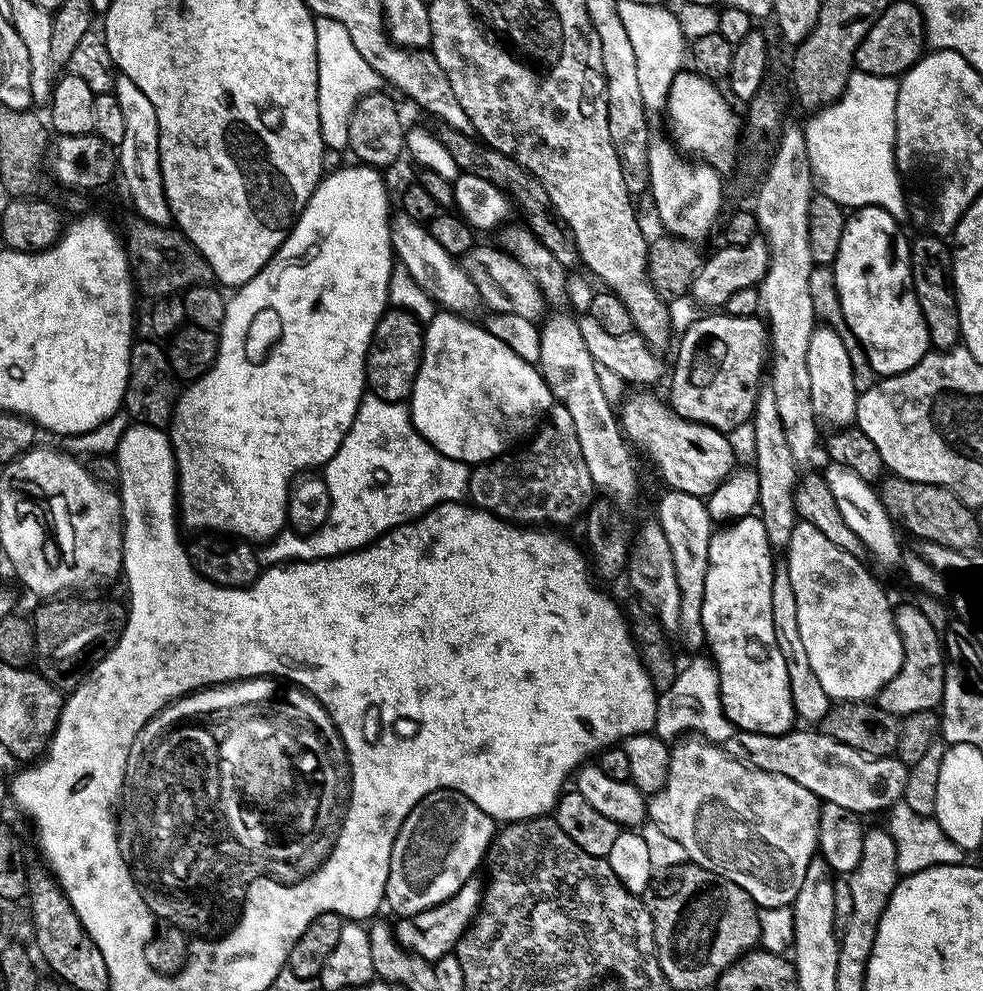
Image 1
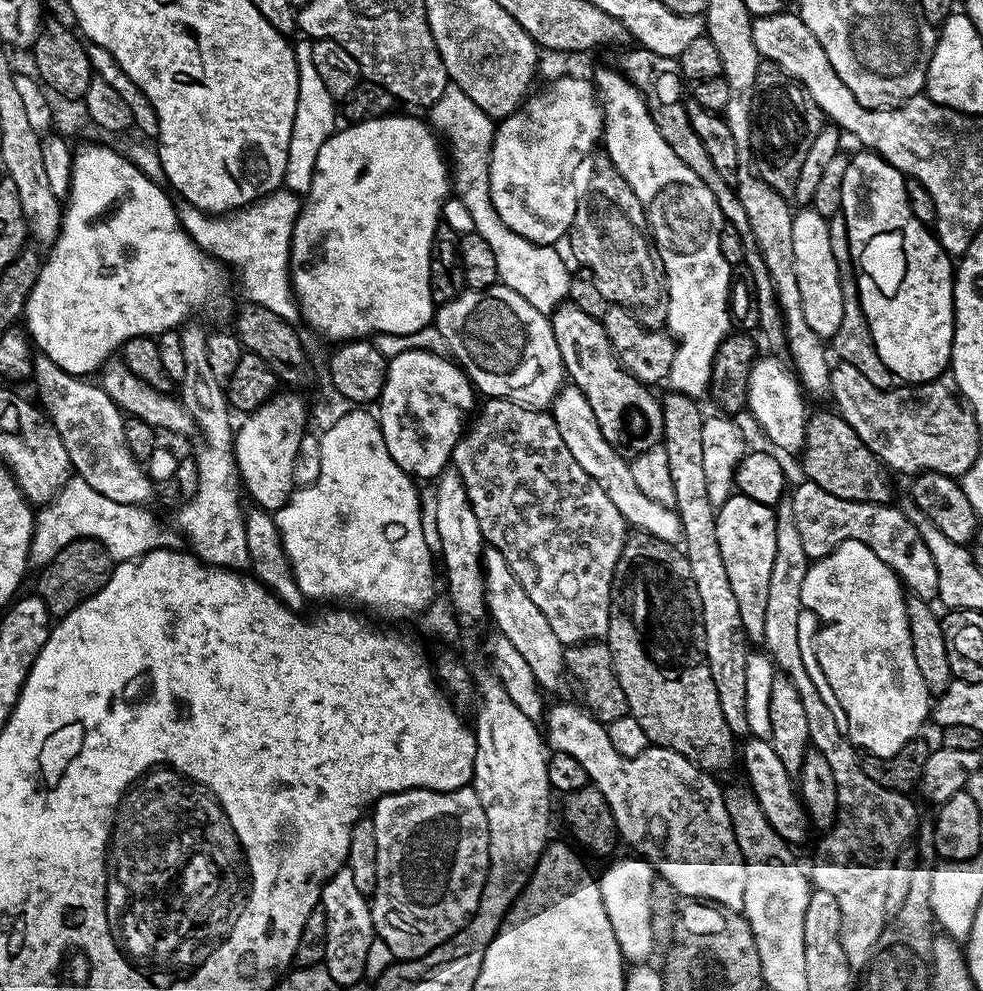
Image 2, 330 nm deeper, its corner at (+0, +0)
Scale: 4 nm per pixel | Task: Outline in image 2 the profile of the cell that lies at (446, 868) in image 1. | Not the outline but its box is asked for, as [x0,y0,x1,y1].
[370,786,490,961]

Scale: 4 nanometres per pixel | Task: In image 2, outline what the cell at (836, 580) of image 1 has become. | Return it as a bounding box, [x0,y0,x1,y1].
[802,540,930,756]

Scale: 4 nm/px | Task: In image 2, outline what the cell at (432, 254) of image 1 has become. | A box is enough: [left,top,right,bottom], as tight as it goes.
[434,282,566,410]

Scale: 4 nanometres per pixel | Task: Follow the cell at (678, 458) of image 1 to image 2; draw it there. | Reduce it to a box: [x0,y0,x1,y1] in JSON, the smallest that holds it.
[550,302,664,458]

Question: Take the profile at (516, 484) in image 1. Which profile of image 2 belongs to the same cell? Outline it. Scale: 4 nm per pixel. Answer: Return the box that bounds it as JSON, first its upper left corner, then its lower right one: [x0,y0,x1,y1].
[450,398,626,645]

